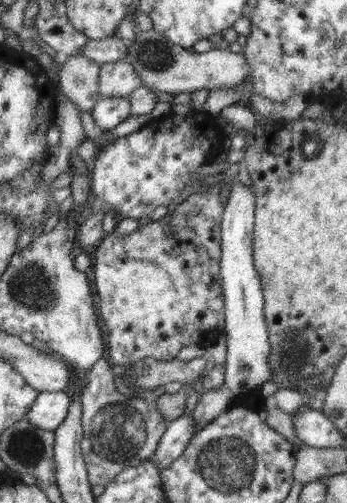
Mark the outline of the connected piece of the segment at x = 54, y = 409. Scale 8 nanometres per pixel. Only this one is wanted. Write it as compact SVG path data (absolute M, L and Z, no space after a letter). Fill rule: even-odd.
M38 392L27 417L35 427L54 432L67 417L71 400L69 392Z

